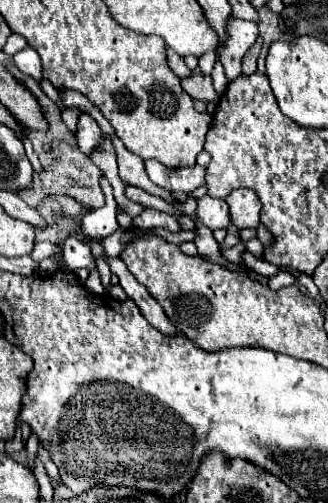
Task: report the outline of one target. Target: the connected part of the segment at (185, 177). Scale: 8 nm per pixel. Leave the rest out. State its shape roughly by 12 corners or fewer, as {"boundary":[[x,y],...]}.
{"boundary":[[145,161],[149,179],[171,191],[191,193],[205,185],[207,167],[167,169]]}

